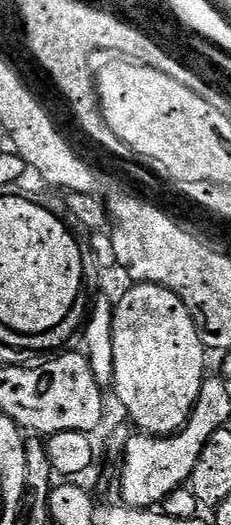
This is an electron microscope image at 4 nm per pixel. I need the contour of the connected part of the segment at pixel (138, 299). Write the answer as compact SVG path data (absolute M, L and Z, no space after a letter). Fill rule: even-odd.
M130 285L113 311L113 342L114 376L111 390L117 393L116 401L124 408L128 421L134 427L137 425L138 431L154 436L178 433L193 413L201 391L201 383L207 377L207 347L201 342L201 334L197 331L193 317L190 316L183 300L179 300L175 292L162 286Z

